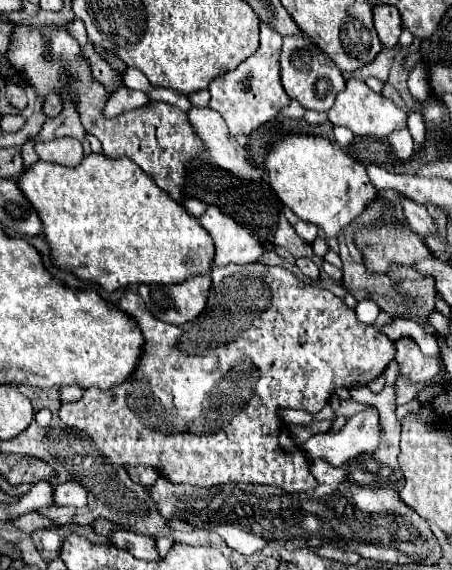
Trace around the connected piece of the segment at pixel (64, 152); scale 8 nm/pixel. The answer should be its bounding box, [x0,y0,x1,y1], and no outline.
[35,137,83,167]

